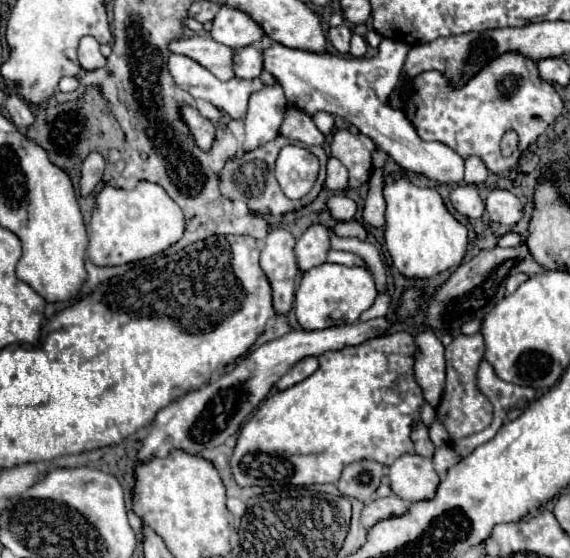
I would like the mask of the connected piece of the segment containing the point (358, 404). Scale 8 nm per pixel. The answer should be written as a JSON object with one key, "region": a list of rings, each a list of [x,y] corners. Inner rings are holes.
{"region":[[[400,331],[400,333],[392,333],[386,337],[378,337],[378,339],[368,339],[360,345],[352,345],[352,347],[344,347],[338,351],[326,351],[320,355],[320,367],[314,375],[310,375],[308,379],[292,385],[286,391],[276,391],[274,395],[266,397],[262,401],[262,405],[256,409],[256,413],[242,425],[232,459],[230,459],[230,467],[232,467],[232,475],[236,479],[236,483],[240,487],[256,487],[256,485],[314,485],[314,483],[336,483],[340,479],[342,469],[348,463],[360,461],[360,459],[374,459],[382,465],[392,465],[400,455],[404,453],[412,453],[412,441],[410,441],[410,431],[412,431],[412,423],[414,419],[420,417],[420,405],[424,401],[422,397],[422,389],[418,387],[418,383],[414,381],[414,373],[412,373],[412,365],[414,365],[414,337]],[[278,457],[290,457],[290,461],[294,461],[294,473],[274,473],[274,465],[278,465]]]}

